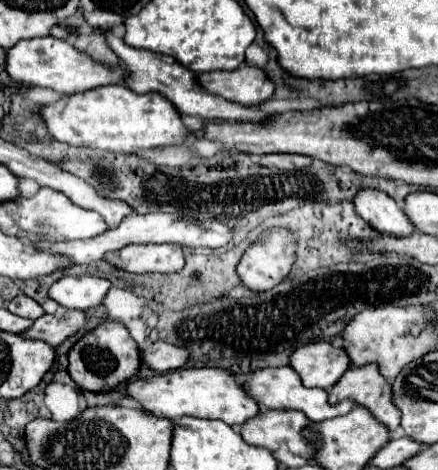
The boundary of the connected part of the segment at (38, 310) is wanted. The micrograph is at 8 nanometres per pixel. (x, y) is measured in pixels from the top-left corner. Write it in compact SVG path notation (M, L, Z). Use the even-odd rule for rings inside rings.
M26 295L14 297L14 299L8 303L8 311L12 311L12 313L18 315L18 317L32 319L32 321L44 315L44 309L42 309L34 299L30 299L30 297L26 297Z

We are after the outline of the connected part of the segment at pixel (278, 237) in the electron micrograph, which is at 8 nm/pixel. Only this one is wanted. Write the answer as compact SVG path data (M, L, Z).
M272 229L262 235L260 243L254 243L238 263L236 271L240 281L250 291L270 291L282 283L294 263L294 239L288 231Z

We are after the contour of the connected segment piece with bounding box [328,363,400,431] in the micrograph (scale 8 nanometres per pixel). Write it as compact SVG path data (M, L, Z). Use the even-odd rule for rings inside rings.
M376 363L352 367L352 371L332 387L328 401L334 405L342 399L354 399L358 405L364 405L390 431L400 425L400 409L392 403L392 385L384 379Z

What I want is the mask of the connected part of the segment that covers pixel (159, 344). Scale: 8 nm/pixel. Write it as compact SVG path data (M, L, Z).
M156 341L144 349L142 359L144 359L146 367L164 373L164 371L184 367L190 361L188 355L190 353L184 347L176 347L176 345L166 343L166 341Z

